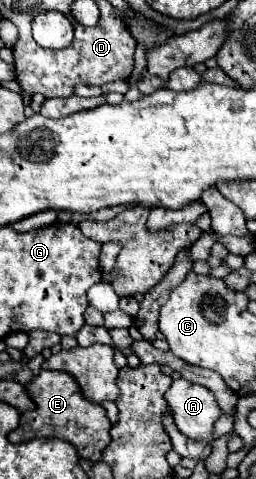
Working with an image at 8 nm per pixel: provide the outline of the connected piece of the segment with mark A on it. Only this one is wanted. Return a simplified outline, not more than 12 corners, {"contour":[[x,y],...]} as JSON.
{"contour":[[179,378],[165,392],[187,438],[213,440],[221,408],[209,388]]}

